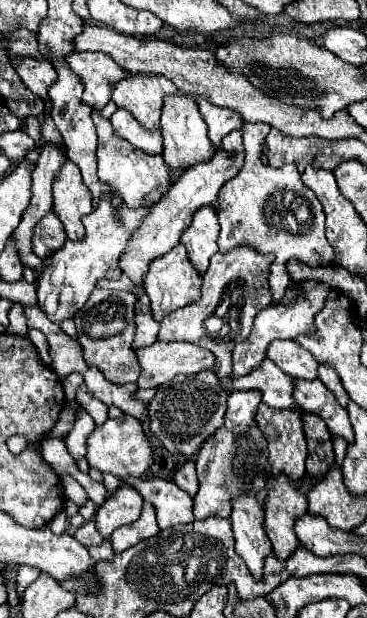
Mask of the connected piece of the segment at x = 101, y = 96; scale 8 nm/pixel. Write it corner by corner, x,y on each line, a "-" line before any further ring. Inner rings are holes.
73,52
71,56
67,56
67,60
71,64
71,70
81,76
85,84
83,102
93,106
97,112
101,112
111,100
113,84
117,84
125,76
131,76
103,52

